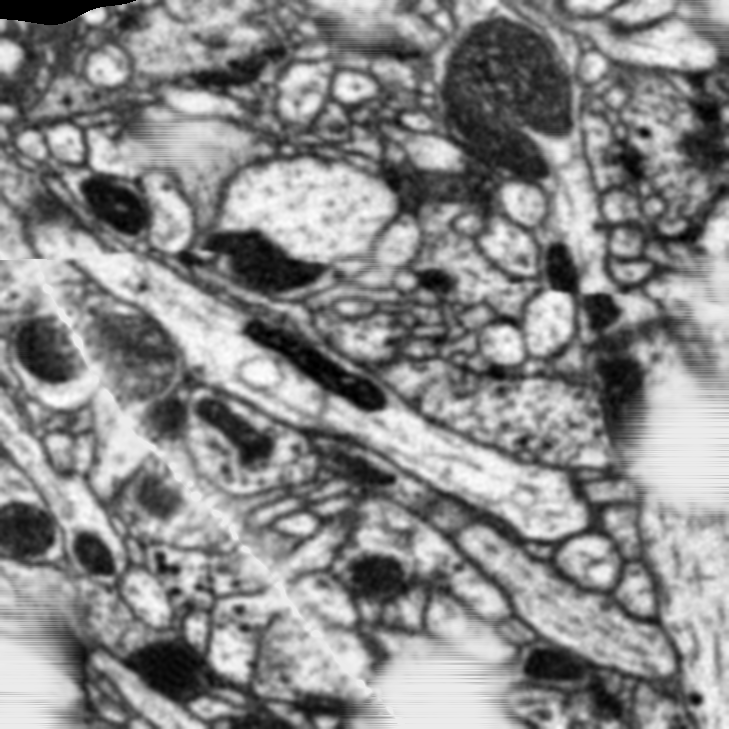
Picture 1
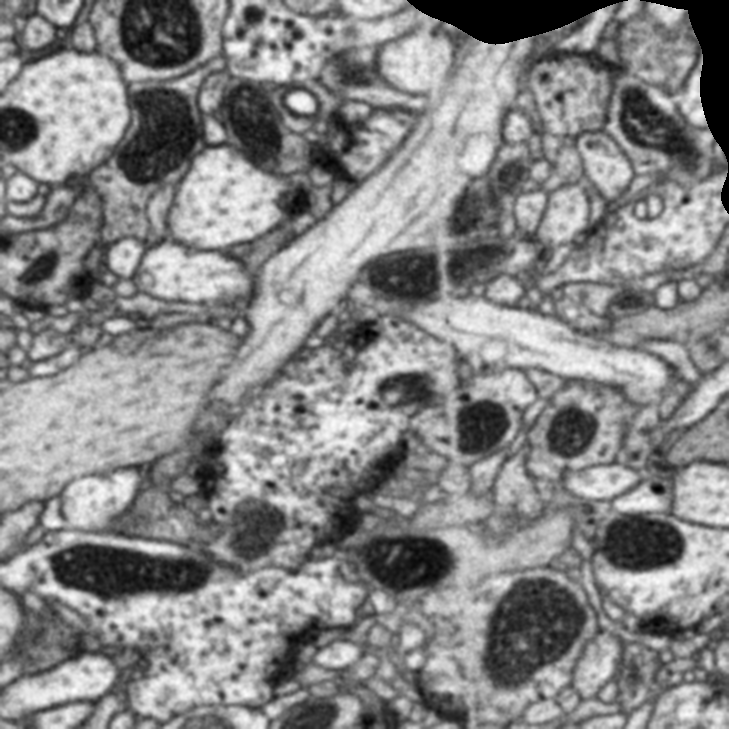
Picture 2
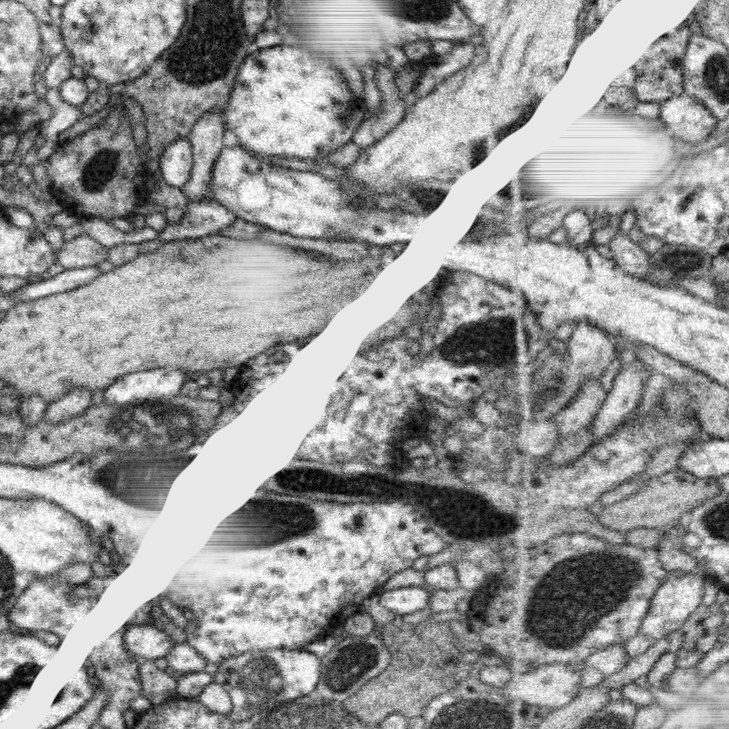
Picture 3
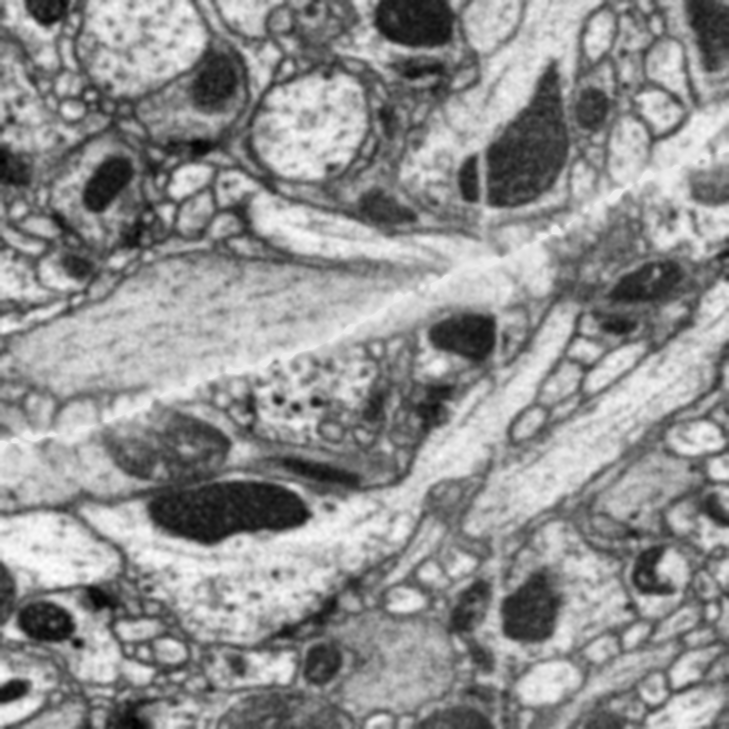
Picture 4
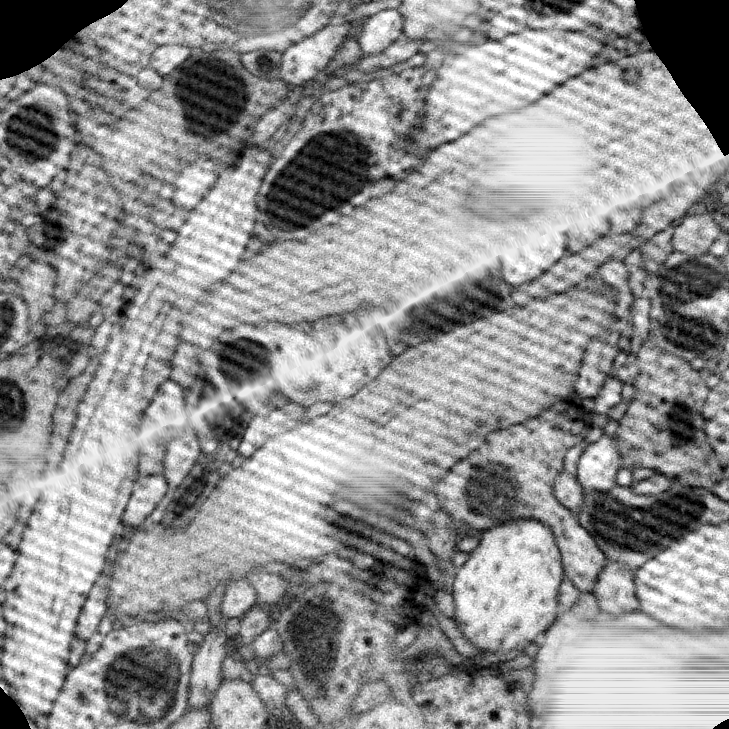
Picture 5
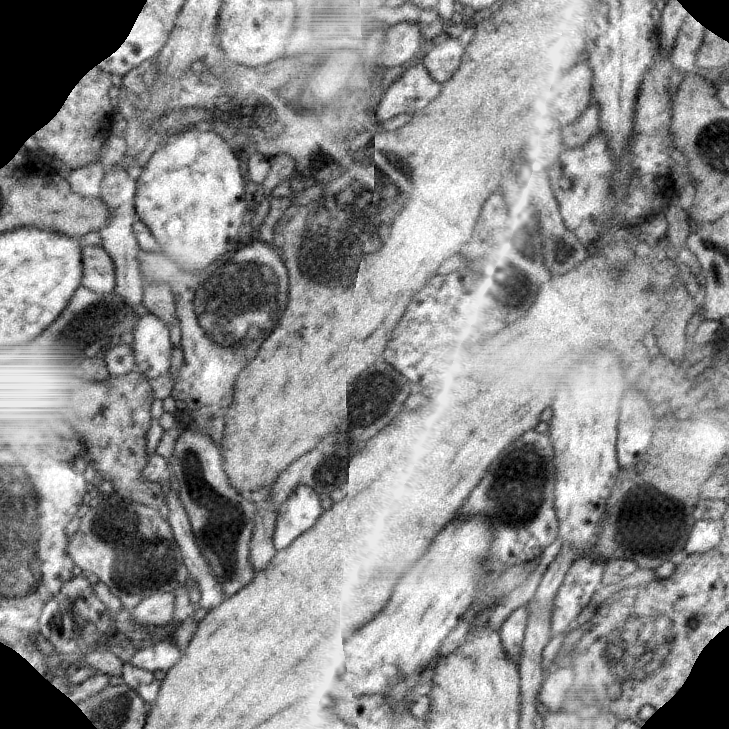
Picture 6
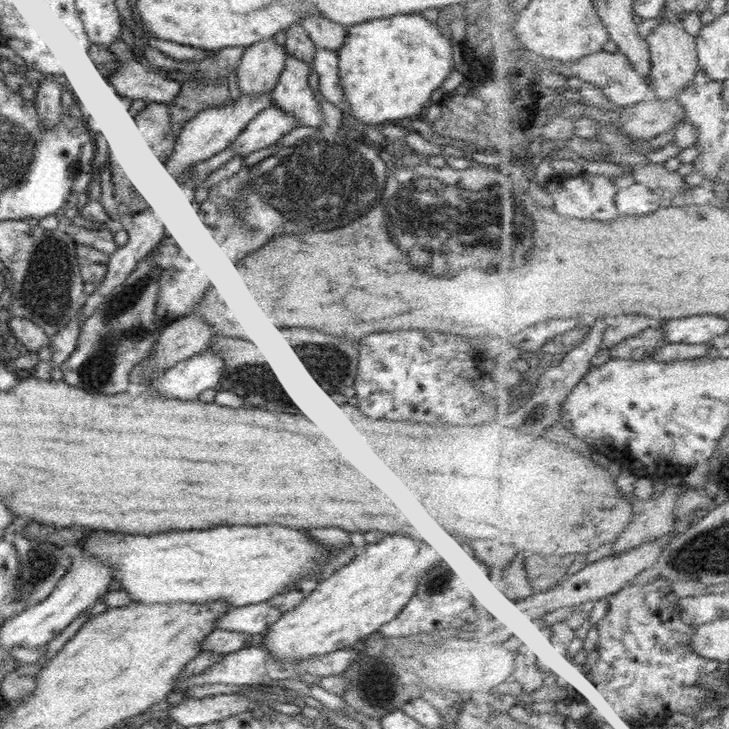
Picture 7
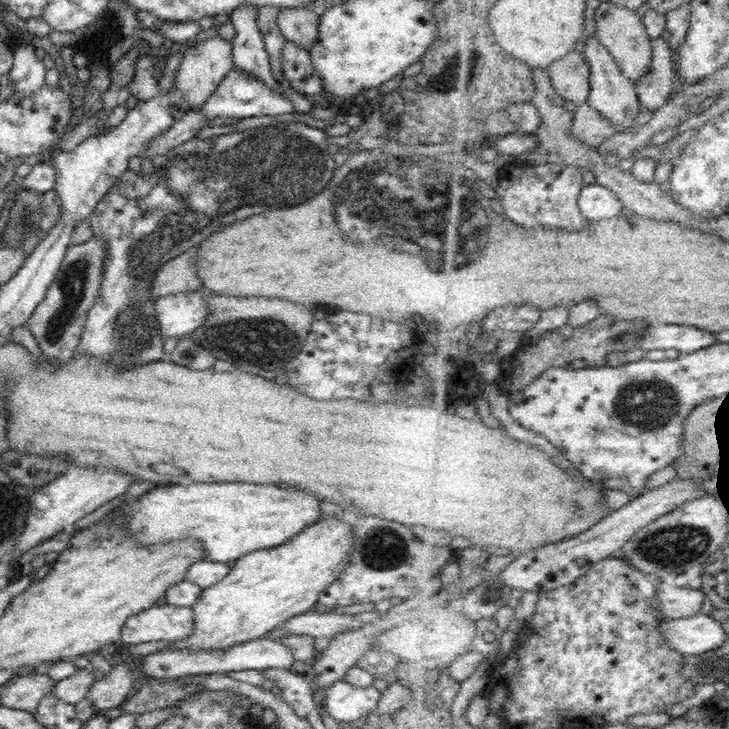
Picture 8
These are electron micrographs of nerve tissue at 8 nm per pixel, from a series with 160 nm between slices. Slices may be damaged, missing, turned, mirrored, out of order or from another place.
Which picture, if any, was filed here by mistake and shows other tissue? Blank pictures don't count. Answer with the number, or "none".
1

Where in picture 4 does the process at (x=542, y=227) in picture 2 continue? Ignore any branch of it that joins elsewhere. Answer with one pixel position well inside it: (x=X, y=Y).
(x=631, y=139)

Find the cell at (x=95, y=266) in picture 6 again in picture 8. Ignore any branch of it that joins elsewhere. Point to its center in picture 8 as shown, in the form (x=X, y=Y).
(x=204, y=66)

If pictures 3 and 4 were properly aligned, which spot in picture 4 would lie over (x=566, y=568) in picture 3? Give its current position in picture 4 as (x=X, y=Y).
(x=539, y=563)

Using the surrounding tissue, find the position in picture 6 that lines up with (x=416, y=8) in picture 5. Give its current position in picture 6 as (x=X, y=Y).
(x=490, y=686)

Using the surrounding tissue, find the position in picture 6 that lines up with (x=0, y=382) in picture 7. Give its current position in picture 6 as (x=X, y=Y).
(x=180, y=654)

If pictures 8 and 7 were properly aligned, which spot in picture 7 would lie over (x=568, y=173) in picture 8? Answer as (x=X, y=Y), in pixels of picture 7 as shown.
(x=617, y=171)

